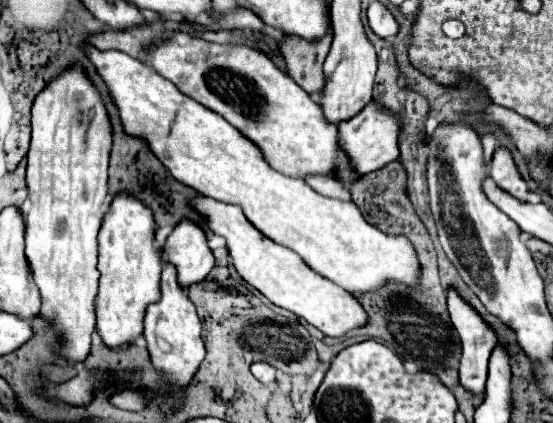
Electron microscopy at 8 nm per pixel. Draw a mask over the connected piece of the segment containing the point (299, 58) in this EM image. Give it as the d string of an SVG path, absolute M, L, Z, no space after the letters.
M332 32L324 38L318 40L316 44L306 44L306 40L286 36L284 44L280 46L280 52L286 58L286 70L288 74L312 96L320 96L326 86L326 76L324 76L324 58L330 50L330 40Z

